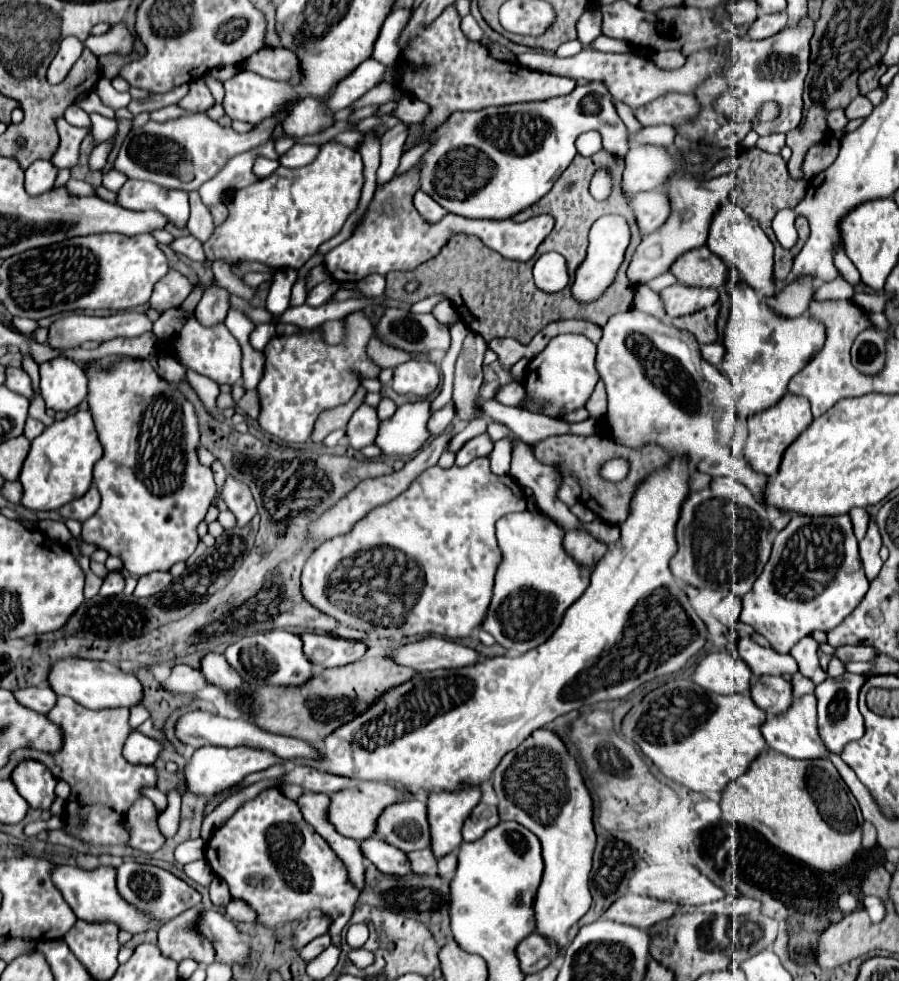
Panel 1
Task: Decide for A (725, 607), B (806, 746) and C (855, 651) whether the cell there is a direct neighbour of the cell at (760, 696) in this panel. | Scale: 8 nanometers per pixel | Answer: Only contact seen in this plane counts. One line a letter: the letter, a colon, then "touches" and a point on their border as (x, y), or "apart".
A: apart
B: touches (784, 711)
C: apart

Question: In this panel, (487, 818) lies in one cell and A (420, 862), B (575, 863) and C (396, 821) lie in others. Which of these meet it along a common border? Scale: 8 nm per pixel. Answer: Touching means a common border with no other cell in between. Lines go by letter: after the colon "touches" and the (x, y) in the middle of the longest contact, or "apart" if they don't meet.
A: apart
B: touches (498, 814)
C: apart

